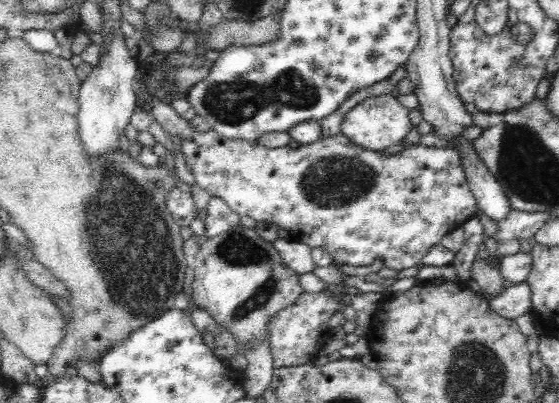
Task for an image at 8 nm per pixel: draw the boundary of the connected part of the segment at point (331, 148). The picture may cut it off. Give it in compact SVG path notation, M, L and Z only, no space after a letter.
M143 85L137 86L137 92L141 105L149 107L152 113L153 120L159 123L161 127L169 133L171 137L178 137L181 142L180 151L185 160L187 169L193 175L196 185L208 191L212 197L219 197L225 201L231 211L238 213L241 217L251 217L255 221L265 221L278 225L281 229L289 230L292 241L305 243L309 248L311 247L325 247L325 251L331 254L337 263L344 263L345 265L353 265L353 267L367 267L373 265L377 259L382 261L383 267L393 269L393 271L403 271L403 269L411 269L411 267L419 266L423 257L429 254L429 251L440 244L444 235L447 235L454 229L462 227L463 223L471 216L476 215L476 201L475 196L472 195L471 188L468 187L467 172L463 169L463 159L461 157L461 148L453 148L451 146L442 148L437 145L434 146L404 146L396 154L385 154L383 151L373 151L363 146L355 145L349 141L343 134L339 133L333 137L319 138L311 143L300 144L297 148L290 148L285 145L277 149L269 149L263 145L257 145L256 142L247 140L232 140L223 137L219 132L213 128L208 127L204 130L198 130L192 121L187 121L179 116L179 113L171 107L159 102L155 97L147 102L146 87Z

